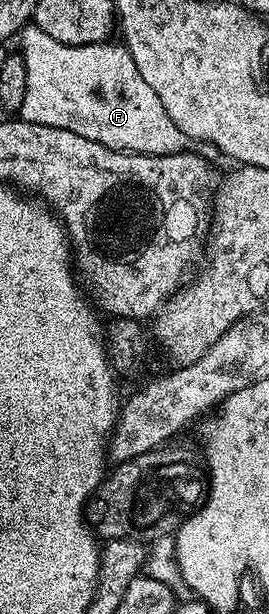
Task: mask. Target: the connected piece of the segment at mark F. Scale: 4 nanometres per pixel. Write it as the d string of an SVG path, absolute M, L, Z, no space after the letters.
M36 27L26 28L24 33L27 95L23 95L20 120L75 131L75 135L83 135L91 143L103 143L103 147L111 147L118 153L197 152L214 167L230 164L229 156L219 151L219 147L206 141L199 144L171 123L171 115L167 115L159 95L139 75L139 67L135 67L135 59L131 59L124 44L64 45Z

